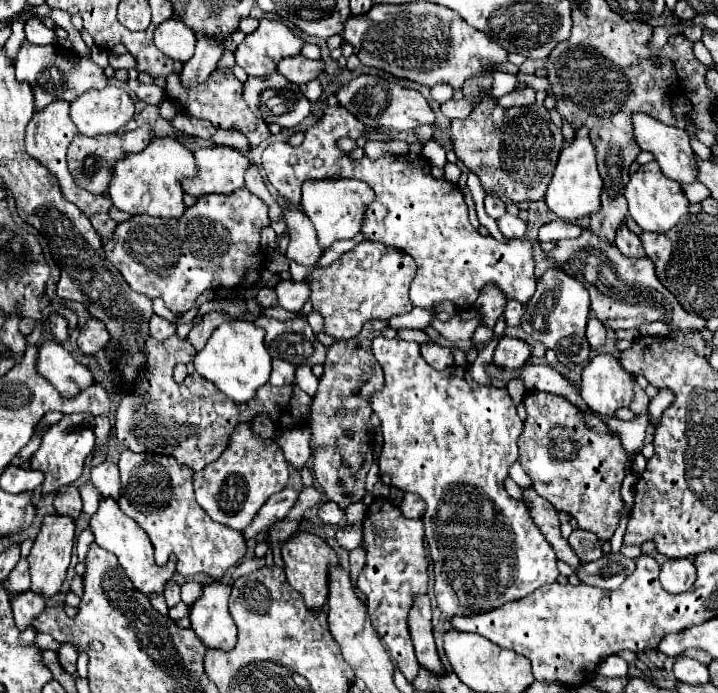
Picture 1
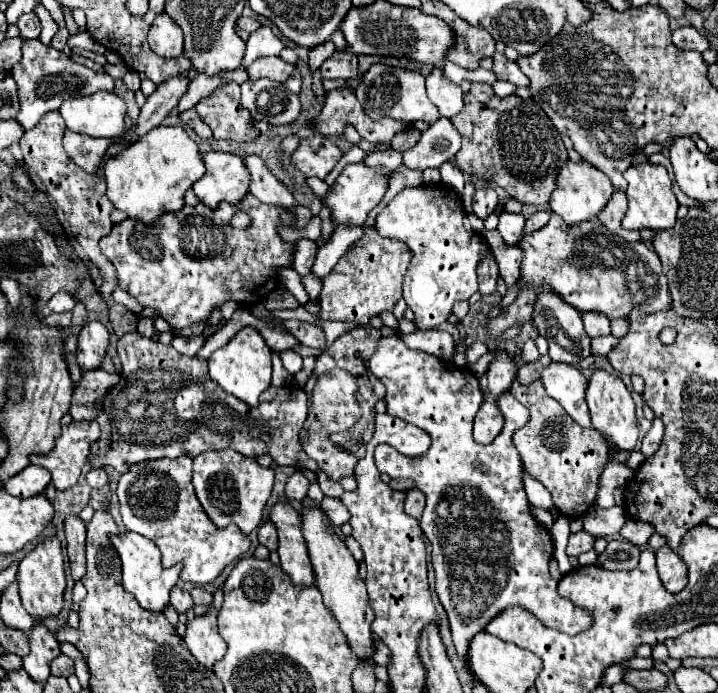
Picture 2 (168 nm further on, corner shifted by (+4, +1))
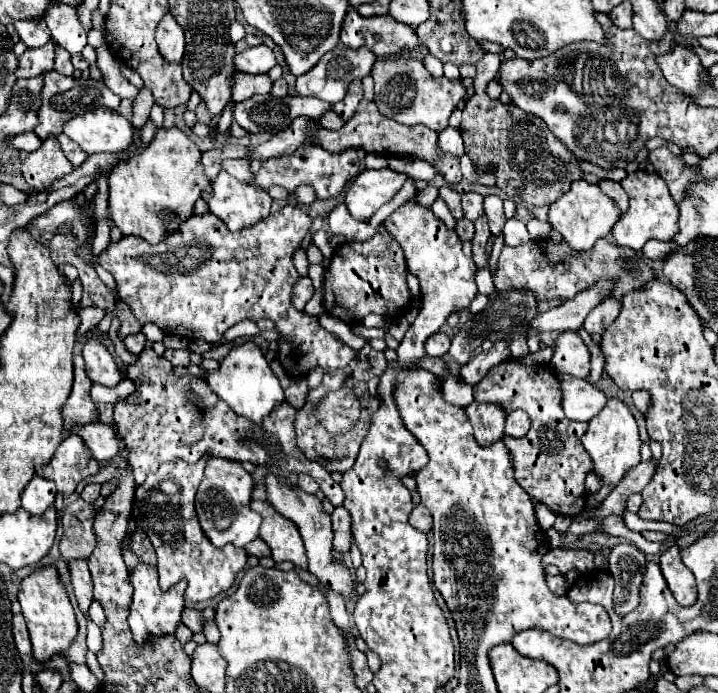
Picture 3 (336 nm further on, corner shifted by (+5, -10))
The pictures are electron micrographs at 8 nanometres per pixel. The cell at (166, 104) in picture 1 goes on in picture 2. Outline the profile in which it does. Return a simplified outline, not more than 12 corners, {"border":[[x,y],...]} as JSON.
{"border":[[194,74],[178,112],[194,108],[212,94],[222,76]]}

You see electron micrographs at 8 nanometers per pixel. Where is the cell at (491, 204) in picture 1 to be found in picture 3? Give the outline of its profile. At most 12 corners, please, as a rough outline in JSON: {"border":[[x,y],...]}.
{"border":[[463,193],[463,217],[475,221],[483,215],[483,197]]}

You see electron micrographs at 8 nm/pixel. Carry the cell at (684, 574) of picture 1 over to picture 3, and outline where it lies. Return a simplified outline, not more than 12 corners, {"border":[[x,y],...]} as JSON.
{"border":[[681,547],[663,551],[659,567],[683,607],[697,599],[695,577]]}

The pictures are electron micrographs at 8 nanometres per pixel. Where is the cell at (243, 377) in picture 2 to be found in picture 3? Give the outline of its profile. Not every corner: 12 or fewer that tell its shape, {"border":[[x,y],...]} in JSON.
{"border":[[233,347],[207,377],[237,415],[263,423],[285,401],[261,349]]}

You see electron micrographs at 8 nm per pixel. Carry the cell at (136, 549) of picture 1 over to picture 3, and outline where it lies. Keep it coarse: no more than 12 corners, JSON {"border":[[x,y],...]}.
{"border":[[139,563],[129,627],[135,643],[173,635],[187,581],[161,591],[157,567]]}

